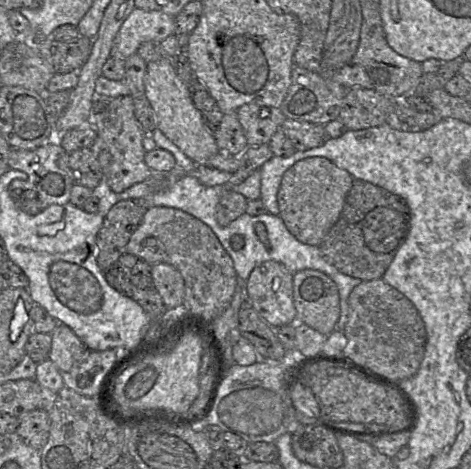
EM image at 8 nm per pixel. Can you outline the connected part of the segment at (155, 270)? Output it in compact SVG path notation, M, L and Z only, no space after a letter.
M165 263L151 265L153 283L167 309L181 307L184 301L185 286L181 273Z

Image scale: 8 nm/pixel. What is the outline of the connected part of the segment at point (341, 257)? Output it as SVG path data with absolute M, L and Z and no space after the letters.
M353 180L343 211L319 245L323 259L339 272L362 281L383 277L411 228L410 210L399 196L363 180Z

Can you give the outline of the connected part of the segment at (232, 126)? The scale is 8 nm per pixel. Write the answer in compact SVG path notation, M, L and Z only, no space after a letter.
M236 113L224 114L220 125L213 132L213 135L220 151L228 155L239 156L248 147Z

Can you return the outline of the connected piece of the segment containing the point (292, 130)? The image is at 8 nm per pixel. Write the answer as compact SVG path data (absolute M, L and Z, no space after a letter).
M283 118L280 131L292 141L296 151L307 151L322 146L328 139L324 126Z

